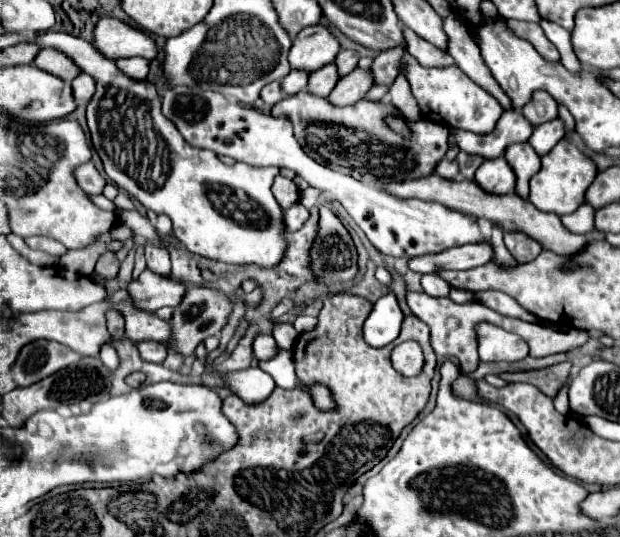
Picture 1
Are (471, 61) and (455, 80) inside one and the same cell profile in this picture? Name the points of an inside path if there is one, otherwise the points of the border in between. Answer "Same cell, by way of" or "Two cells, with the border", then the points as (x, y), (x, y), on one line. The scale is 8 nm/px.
Two cells, with the border (456, 66), (475, 81), (477, 85), (480, 85), (485, 91), (493, 95), (504, 110)

